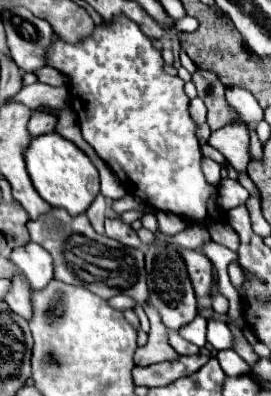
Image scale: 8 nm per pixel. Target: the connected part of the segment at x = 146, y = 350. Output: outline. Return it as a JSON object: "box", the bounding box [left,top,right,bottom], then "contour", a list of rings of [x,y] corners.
{"box":[140,303,176,363],"contour":[[[144,303],[142,307],[144,307],[144,311],[146,311],[148,319],[150,319],[152,331],[150,331],[146,347],[140,349],[140,355],[152,355],[152,359],[150,359],[152,363],[154,363],[154,359],[156,359],[156,363],[158,361],[172,361],[176,357],[176,353],[174,353],[174,349],[166,341],[168,329],[164,327],[164,323],[160,319],[160,313],[150,303]]]}

